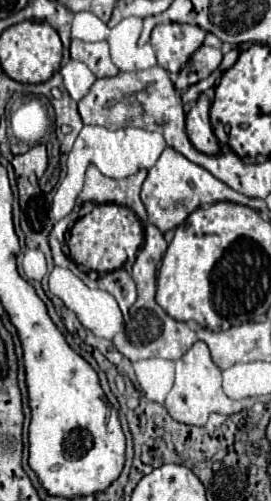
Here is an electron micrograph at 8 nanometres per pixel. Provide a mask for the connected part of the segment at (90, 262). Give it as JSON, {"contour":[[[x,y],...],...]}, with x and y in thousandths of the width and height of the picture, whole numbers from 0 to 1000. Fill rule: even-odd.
{"contour":[[[365,407],[343,415],[336,427],[277,443],[247,491],[255,511],[284,531],[314,539],[410,543],[446,535],[469,519],[483,519],[506,507],[520,483],[528,483],[528,455],[483,419],[432,407]]]}

